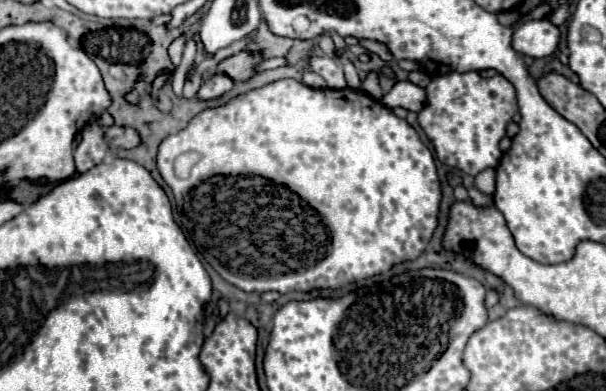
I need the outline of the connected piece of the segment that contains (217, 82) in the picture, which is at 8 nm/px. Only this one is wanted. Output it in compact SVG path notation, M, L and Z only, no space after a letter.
M215 73L211 77L207 77L197 93L199 99L215 99L215 97L221 97L223 93L227 93L231 87L233 87L233 79L225 73Z

